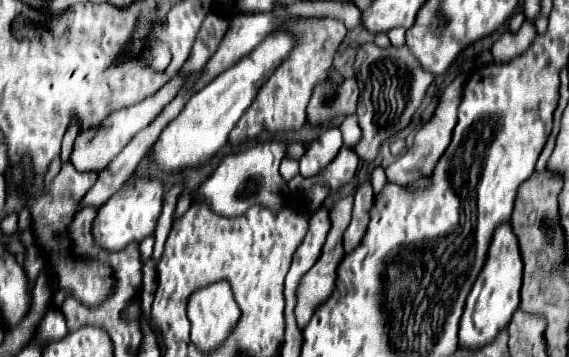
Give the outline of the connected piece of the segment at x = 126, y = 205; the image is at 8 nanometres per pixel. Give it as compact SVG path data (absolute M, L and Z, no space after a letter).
M134 177L106 205L98 209L98 217L94 221L96 241L108 251L118 251L132 241L140 243L142 239L154 235L158 217L162 213L162 193L164 193L164 185L158 179Z

